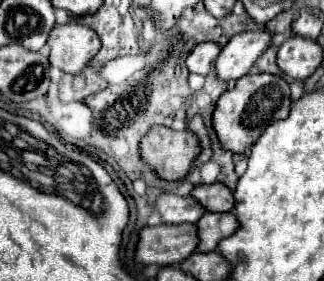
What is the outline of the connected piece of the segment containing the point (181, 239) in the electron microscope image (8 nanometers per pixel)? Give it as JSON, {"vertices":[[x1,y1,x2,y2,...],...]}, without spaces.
{"vertices":[[158,225,144,227,136,247,136,261,142,265,180,265,200,243,196,225]]}

